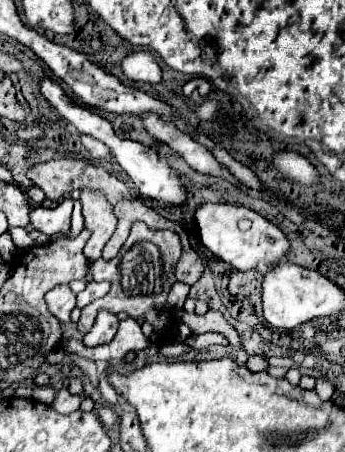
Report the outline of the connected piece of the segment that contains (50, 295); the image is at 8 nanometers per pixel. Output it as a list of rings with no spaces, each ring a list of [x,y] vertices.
[[[67,284],[55,286],[47,292],[47,308],[53,316],[59,318],[61,324],[67,324],[71,310],[75,308],[75,294],[69,290]]]

